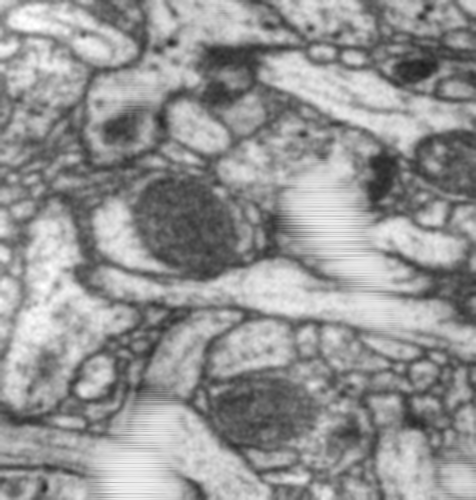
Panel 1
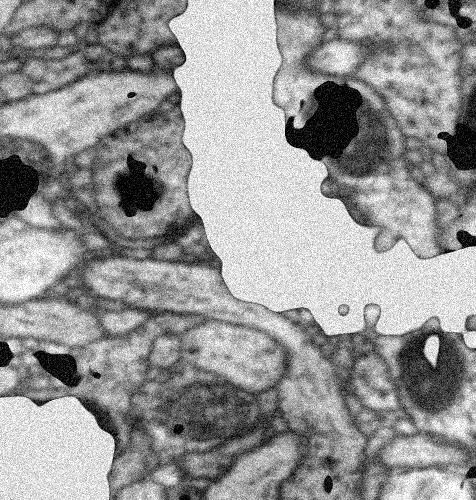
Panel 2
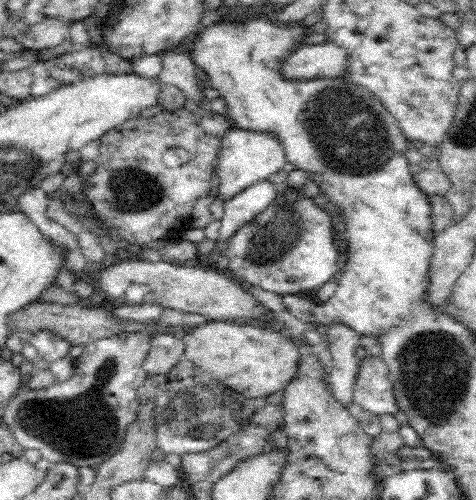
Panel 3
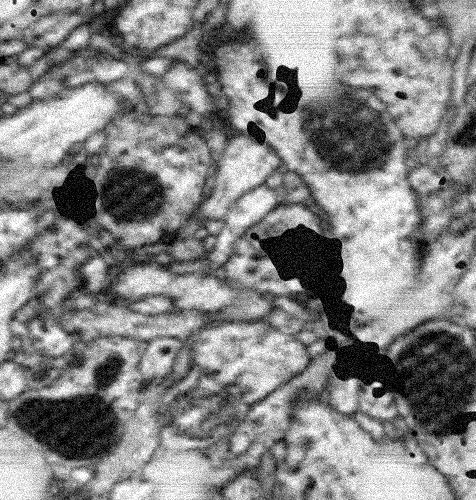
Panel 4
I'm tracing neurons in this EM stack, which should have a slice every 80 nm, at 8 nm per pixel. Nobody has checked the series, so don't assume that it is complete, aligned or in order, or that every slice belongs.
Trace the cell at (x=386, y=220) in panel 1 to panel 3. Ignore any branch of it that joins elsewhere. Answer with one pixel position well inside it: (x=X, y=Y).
(x=22, y=264)

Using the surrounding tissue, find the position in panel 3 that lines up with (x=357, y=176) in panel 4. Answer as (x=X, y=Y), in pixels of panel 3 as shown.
(x=357, y=176)

